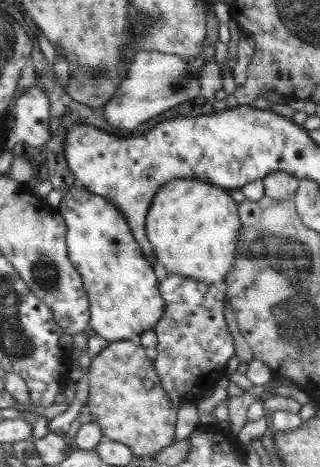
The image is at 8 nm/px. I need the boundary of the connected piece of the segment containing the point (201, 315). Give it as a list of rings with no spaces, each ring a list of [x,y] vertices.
[[[168,274],[159,283],[160,293],[163,294],[166,307],[164,315],[153,330],[157,333],[157,347],[153,355],[156,360],[156,373],[159,374],[164,393],[171,399],[177,410],[182,405],[196,404],[202,399],[207,389],[216,386],[216,381],[224,377],[222,369],[234,357],[234,341],[224,321],[224,295],[214,287],[214,284],[196,283],[194,278],[180,274]]]

